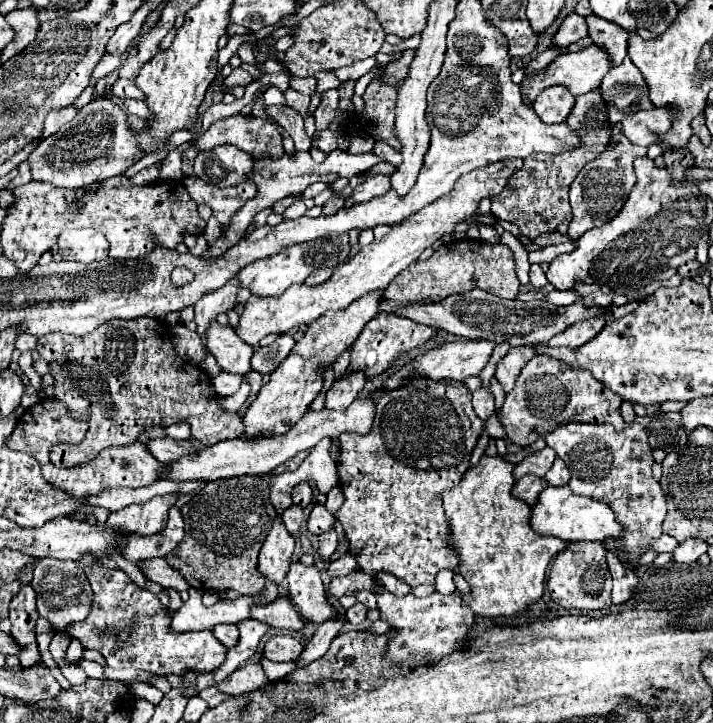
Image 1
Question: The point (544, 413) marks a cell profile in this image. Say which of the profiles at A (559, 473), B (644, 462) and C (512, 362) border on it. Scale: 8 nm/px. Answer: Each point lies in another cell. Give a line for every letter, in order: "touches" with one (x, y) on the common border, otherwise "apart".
A: apart
B: touches (586, 422)
C: touches (520, 373)

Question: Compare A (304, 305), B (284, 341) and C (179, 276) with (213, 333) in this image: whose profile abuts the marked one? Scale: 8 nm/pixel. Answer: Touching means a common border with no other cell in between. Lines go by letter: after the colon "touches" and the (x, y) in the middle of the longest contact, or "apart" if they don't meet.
A: touches (242, 339)
B: touches (250, 357)
C: apart

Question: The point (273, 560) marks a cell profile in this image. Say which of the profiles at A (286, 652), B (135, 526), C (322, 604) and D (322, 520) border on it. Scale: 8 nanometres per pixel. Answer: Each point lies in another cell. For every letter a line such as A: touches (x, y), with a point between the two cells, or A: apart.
A: apart
B: apart
C: touches (288, 570)
D: apart

